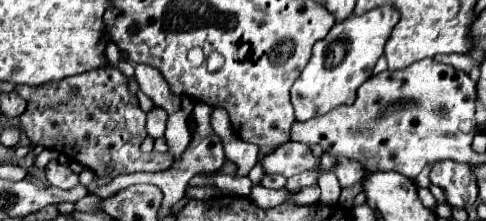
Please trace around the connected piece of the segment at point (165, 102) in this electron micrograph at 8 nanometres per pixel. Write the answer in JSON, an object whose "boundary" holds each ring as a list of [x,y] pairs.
{"boundary":[[[138,64],[136,66],[136,80],[140,84],[140,90],[148,98],[152,98],[152,102],[156,106],[164,108],[168,114],[180,110],[182,100],[170,92],[168,82],[160,76],[160,72],[156,68],[148,68],[146,64]]]}

